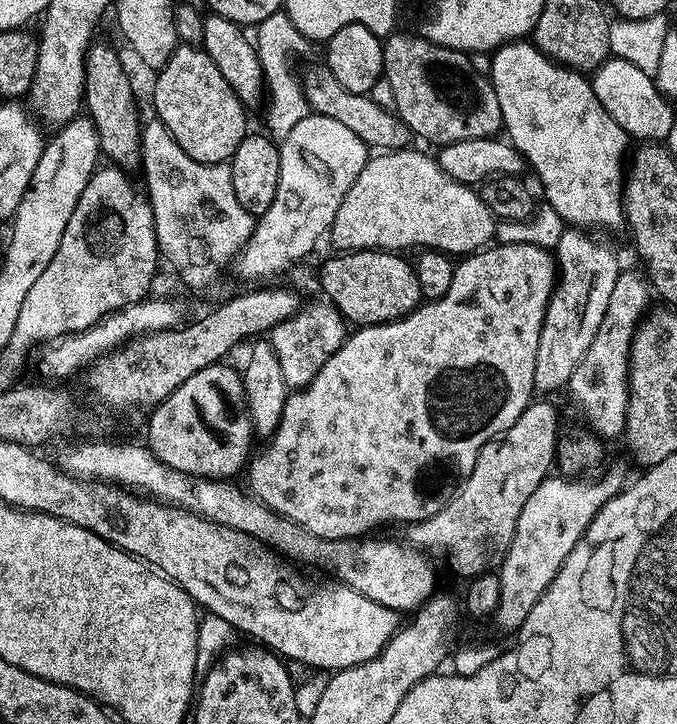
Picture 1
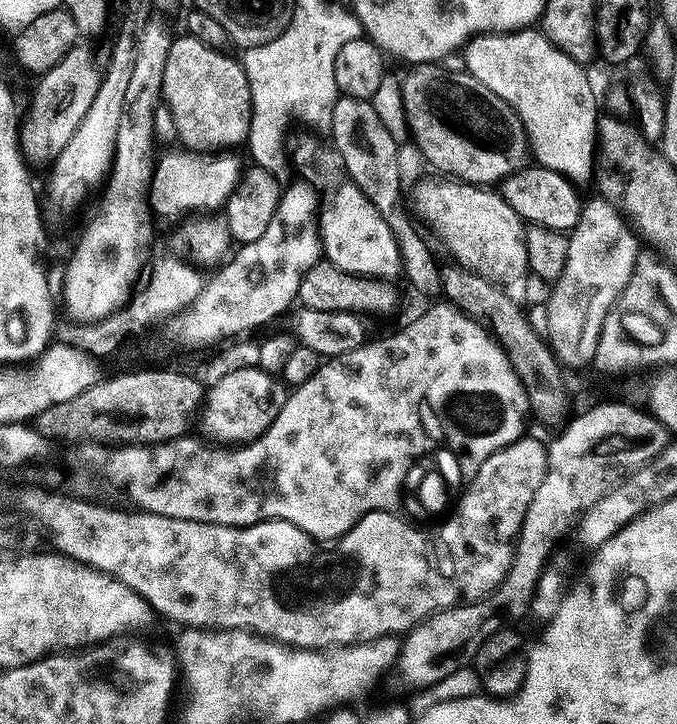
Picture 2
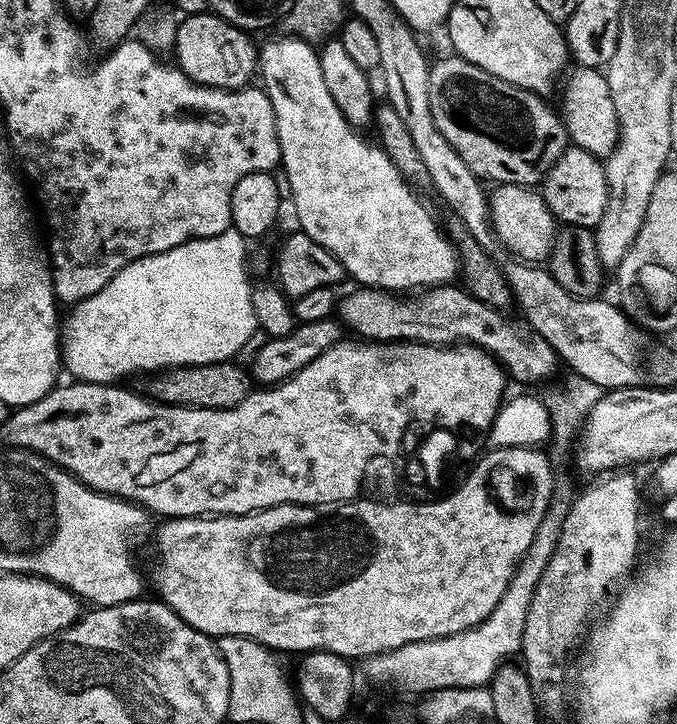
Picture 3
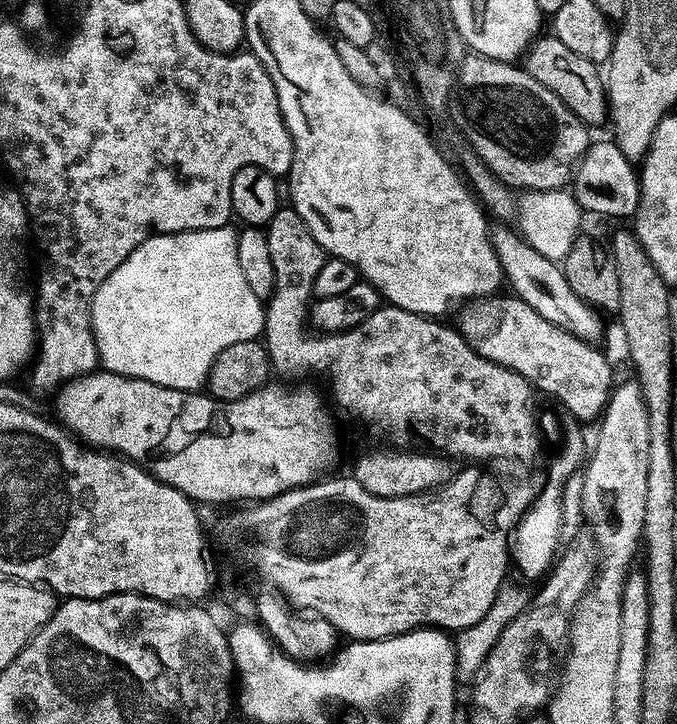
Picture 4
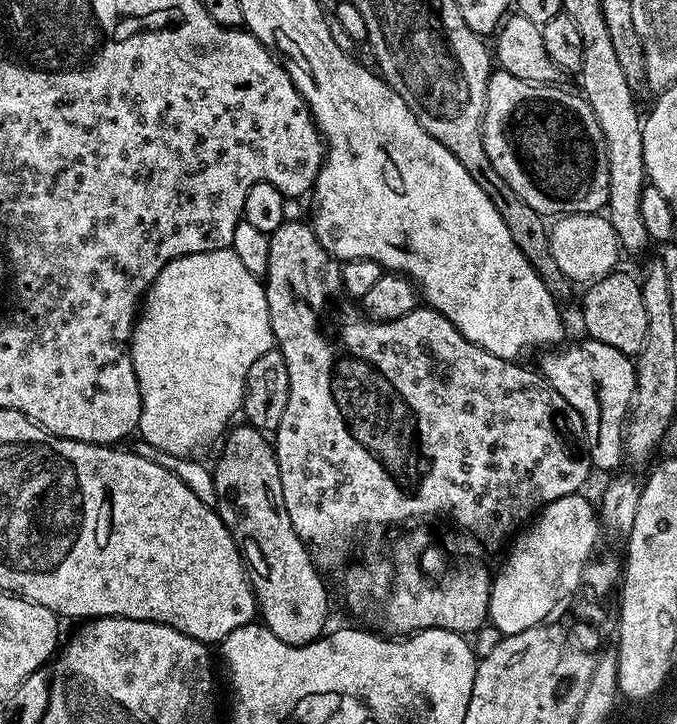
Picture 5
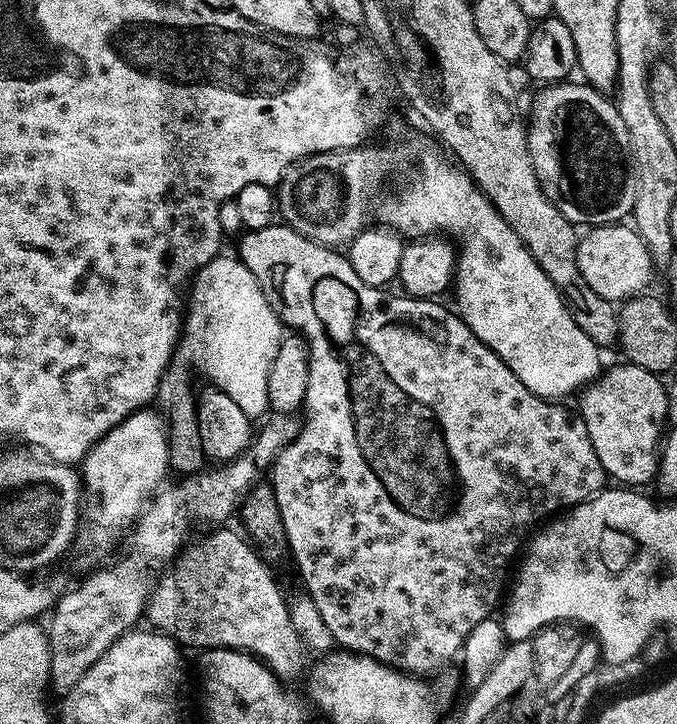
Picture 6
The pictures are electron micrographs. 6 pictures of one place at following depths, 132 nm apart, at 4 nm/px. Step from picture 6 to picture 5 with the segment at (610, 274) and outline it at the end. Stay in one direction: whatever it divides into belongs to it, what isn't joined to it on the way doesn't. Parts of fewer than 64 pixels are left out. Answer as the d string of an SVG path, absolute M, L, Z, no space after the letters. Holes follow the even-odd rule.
M567 213L559 220L561 221L556 224L553 223L549 231L549 248L554 255L554 262L558 263L558 268L566 274L569 280L588 284L608 275L619 265L617 262L619 256L622 256L621 244L618 241L613 224L605 215L601 213Z

